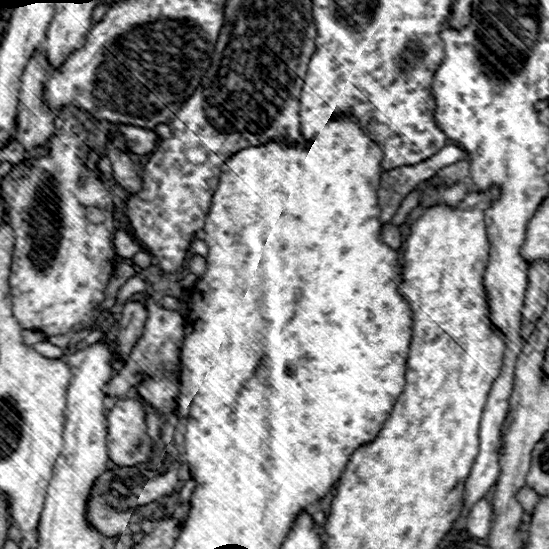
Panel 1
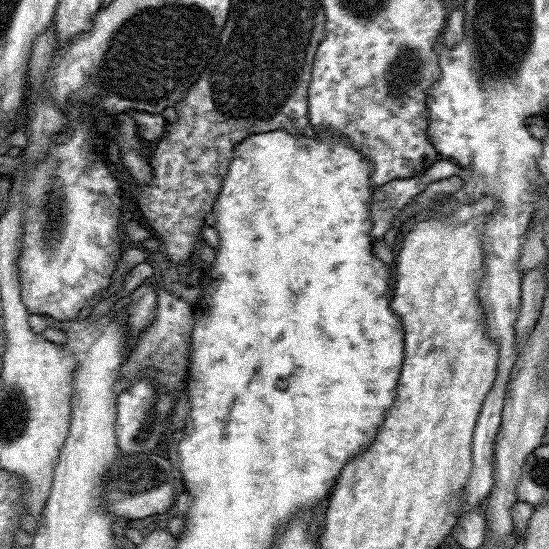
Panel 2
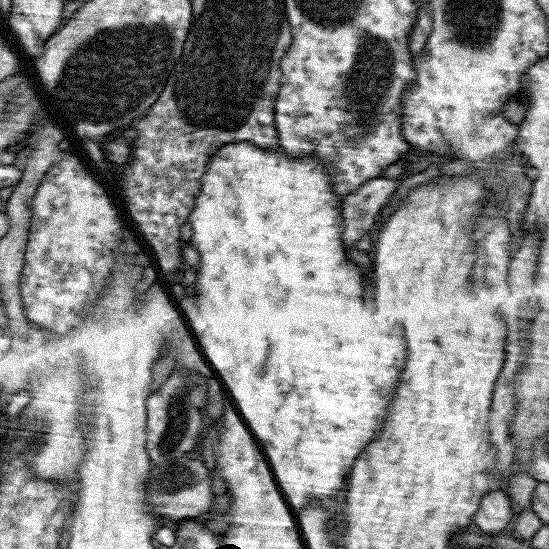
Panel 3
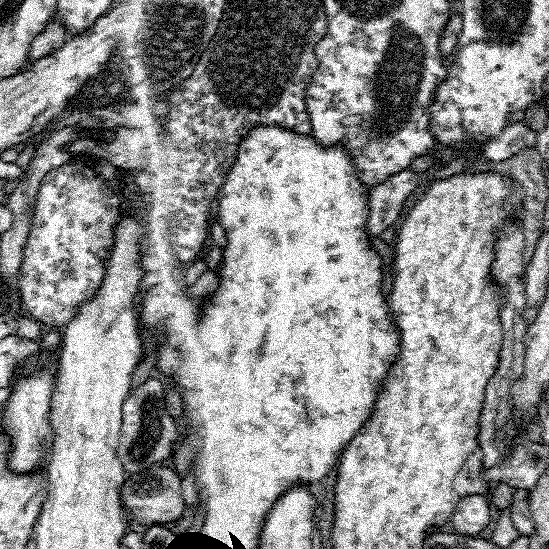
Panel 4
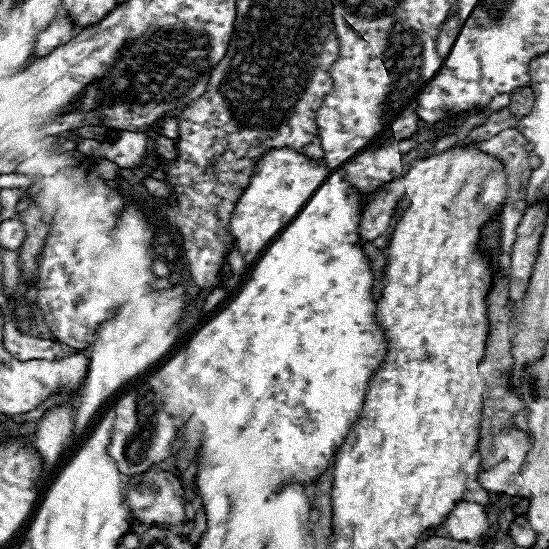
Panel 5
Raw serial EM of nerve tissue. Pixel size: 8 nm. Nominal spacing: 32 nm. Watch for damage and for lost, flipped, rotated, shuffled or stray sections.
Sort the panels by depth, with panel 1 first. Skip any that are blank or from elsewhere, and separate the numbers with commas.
1, 2, 3, 4, 5

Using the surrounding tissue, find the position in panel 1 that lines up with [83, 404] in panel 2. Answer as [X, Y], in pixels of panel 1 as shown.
[75, 419]

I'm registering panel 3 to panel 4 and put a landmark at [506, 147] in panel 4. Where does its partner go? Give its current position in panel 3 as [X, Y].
[485, 144]

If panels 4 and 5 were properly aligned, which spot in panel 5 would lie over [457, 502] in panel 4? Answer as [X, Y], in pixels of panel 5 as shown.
[452, 510]

